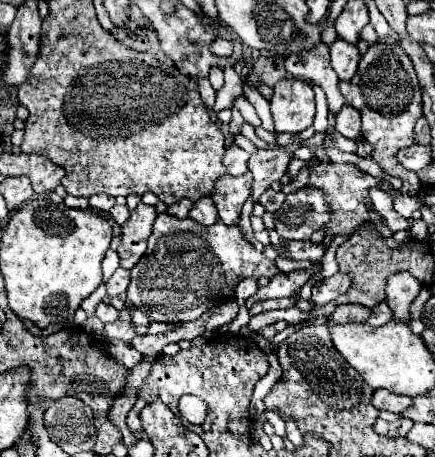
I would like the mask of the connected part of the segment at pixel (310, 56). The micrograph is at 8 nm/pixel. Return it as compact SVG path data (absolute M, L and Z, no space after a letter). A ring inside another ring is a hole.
M321 42L315 50L291 54L285 60L285 70L291 76L305 76L313 84L321 86L327 94L329 112L339 112L345 106L345 96L339 92L339 78L329 64L329 48Z

